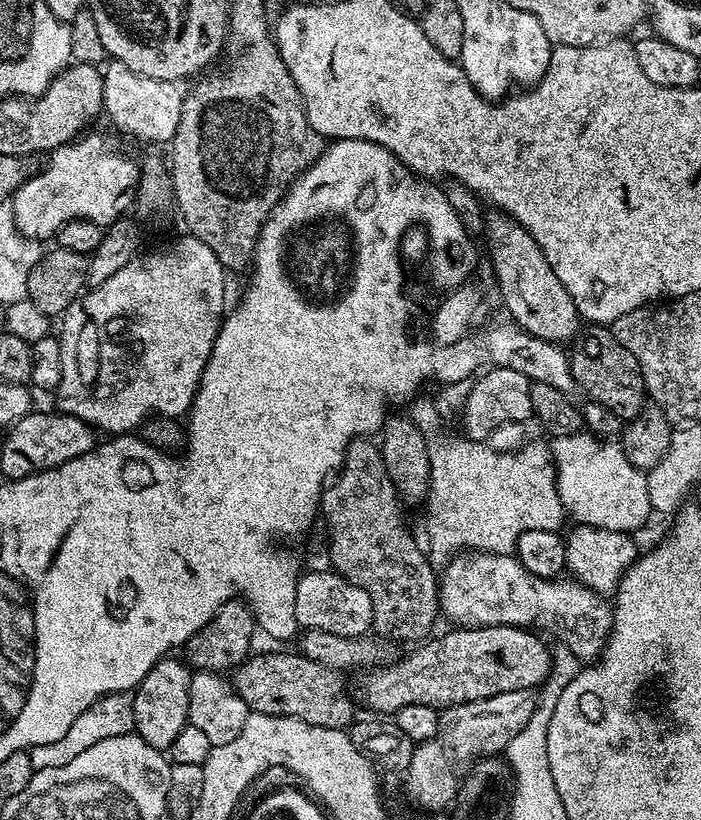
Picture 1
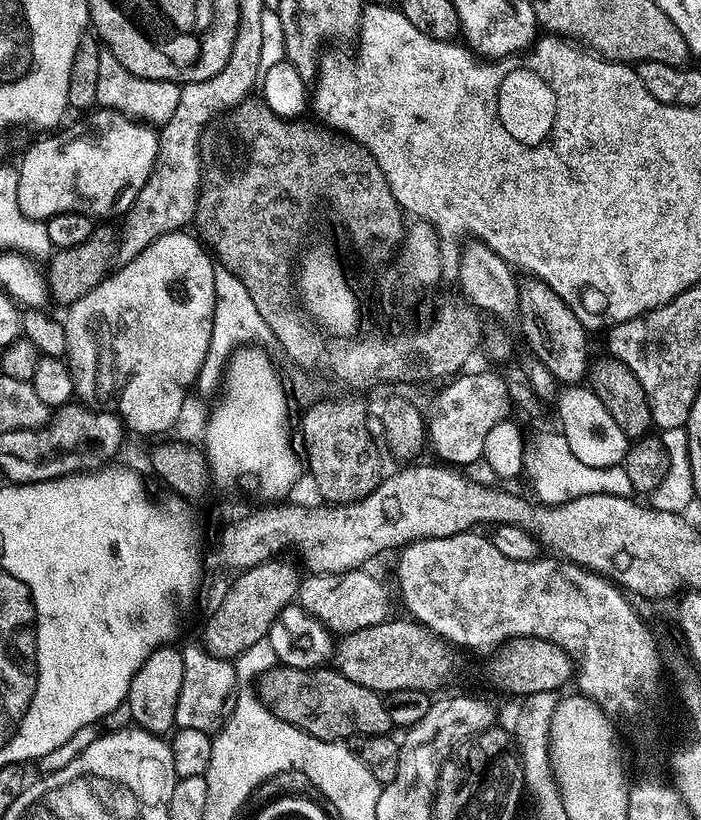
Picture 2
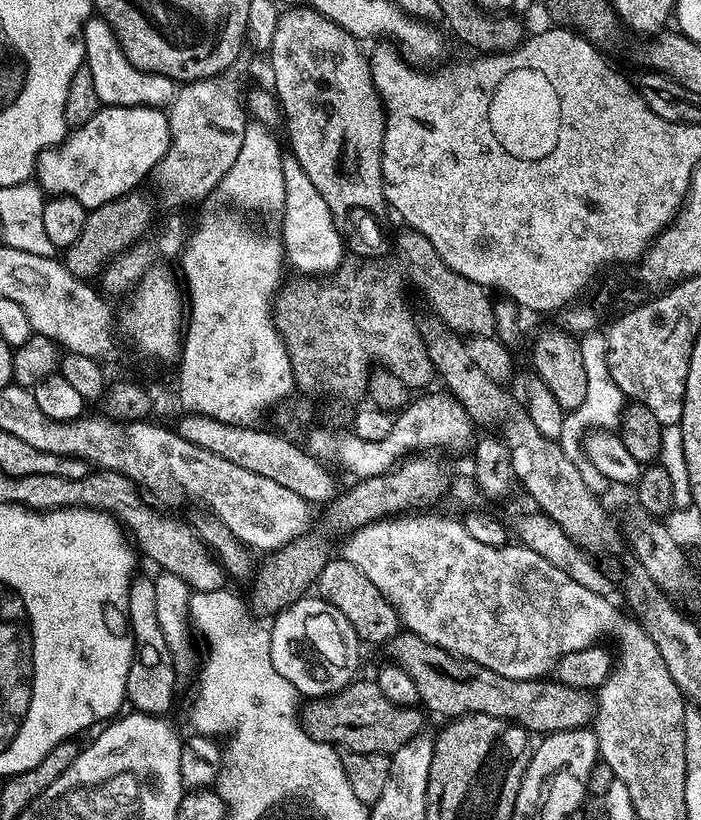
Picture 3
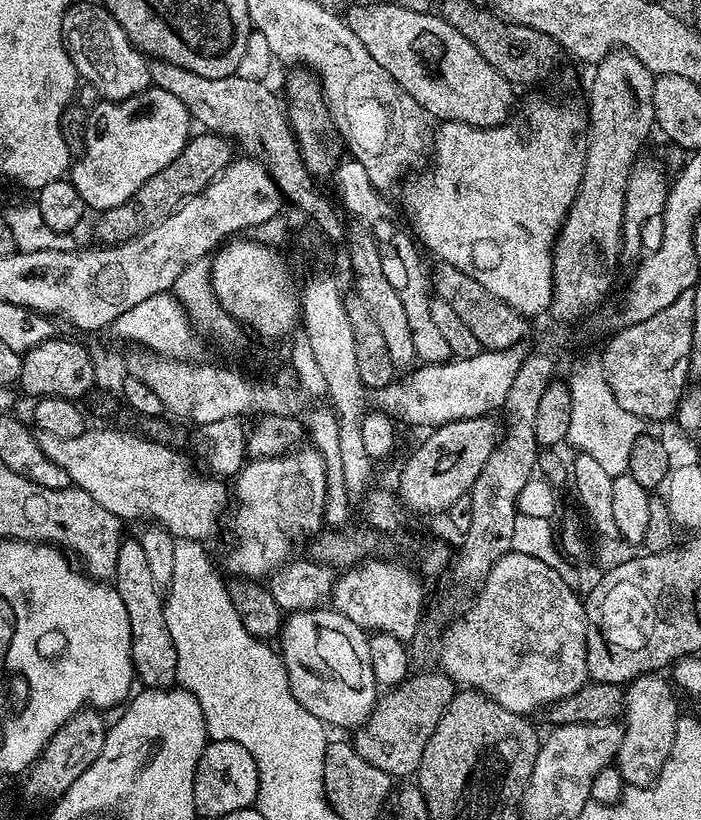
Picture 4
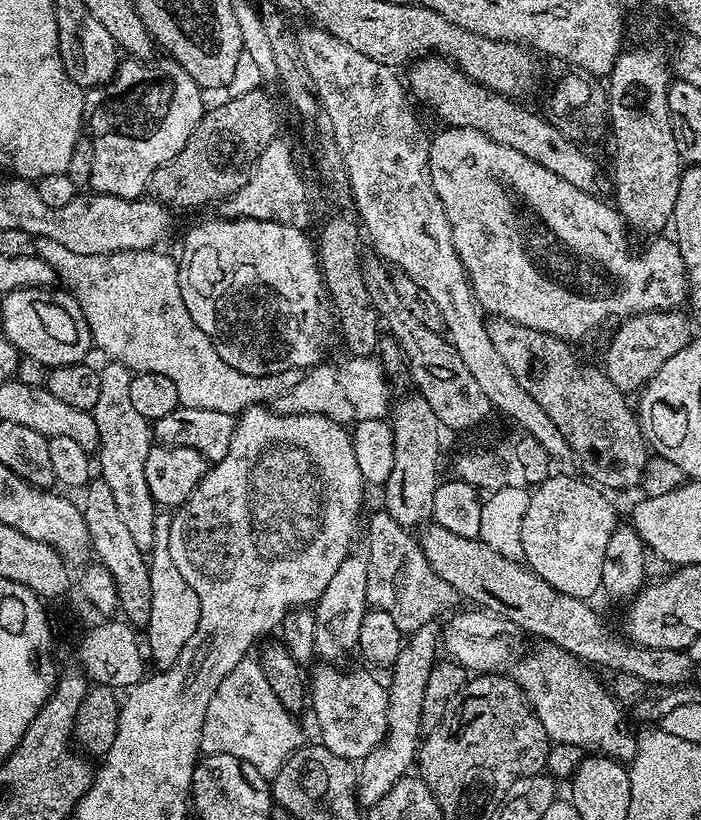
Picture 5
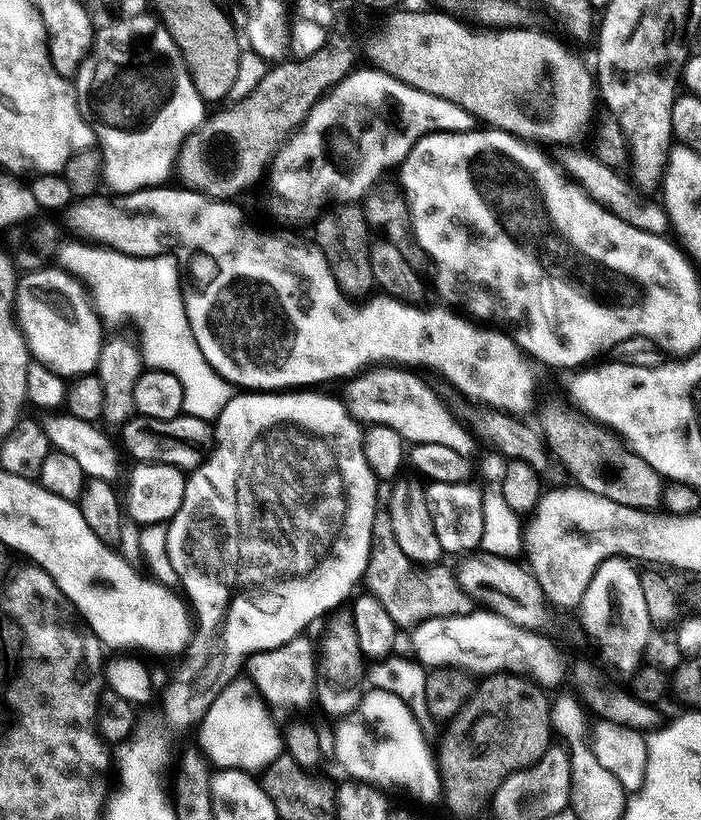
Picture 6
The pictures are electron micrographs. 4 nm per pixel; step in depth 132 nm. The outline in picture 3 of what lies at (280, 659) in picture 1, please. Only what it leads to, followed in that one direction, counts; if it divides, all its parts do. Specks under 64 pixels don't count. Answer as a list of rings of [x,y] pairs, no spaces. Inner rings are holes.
[[[357,678],[335,696],[312,698],[302,715],[305,730],[323,744],[339,746],[349,752],[383,752],[391,754],[415,736],[421,735],[425,713],[410,704],[395,704],[378,690],[375,679]]]

